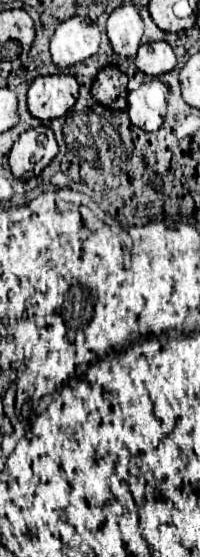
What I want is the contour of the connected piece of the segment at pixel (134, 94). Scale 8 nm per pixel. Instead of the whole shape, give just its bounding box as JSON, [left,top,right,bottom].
[128,79,168,131]

